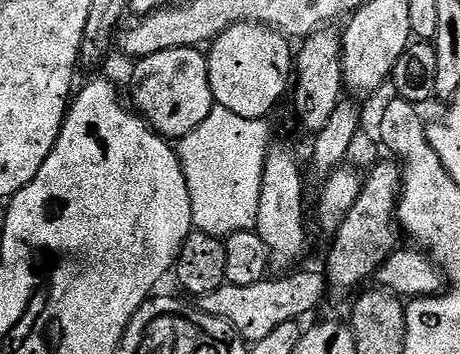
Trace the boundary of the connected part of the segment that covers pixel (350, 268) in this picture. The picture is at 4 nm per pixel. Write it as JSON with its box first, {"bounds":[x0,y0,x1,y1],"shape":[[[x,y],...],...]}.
{"bounds":[326,163,402,292],"shape":[[[399,163],[376,164],[372,168],[369,176],[363,177],[360,185],[360,193],[354,202],[354,206],[346,214],[342,226],[334,233],[336,240],[332,244],[332,249],[328,252],[328,272],[326,280],[340,292],[348,292],[351,288],[356,288],[367,276],[375,277],[379,273],[388,257],[397,251],[396,232],[398,236],[398,221],[396,219],[396,206],[400,198],[400,186],[402,183],[402,169]]]}

